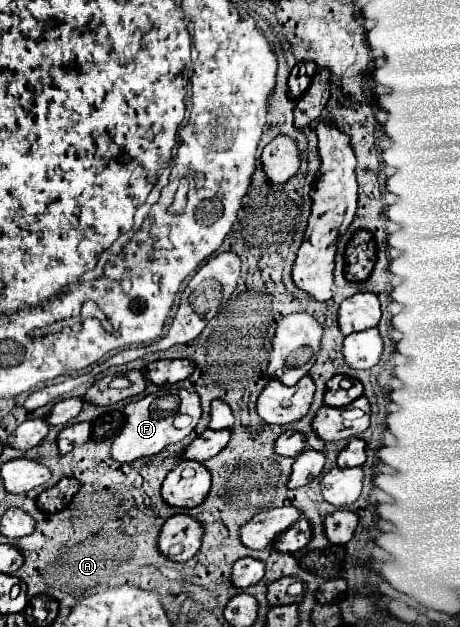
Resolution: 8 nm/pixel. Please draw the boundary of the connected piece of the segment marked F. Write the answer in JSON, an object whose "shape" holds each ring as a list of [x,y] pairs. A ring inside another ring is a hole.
{"shape":[[[161,387],[157,393],[149,393],[145,397],[141,397],[139,401],[131,401],[125,405],[125,423],[121,433],[115,437],[113,441],[113,449],[111,449],[111,457],[115,461],[135,461],[137,457],[147,457],[147,455],[155,455],[161,449],[165,449],[171,443],[179,443],[183,441],[199,423],[201,419],[201,401],[199,401],[199,393],[183,389],[183,387]],[[177,413],[185,413],[191,417],[191,425],[187,429],[177,429],[175,427],[175,415]]]}

